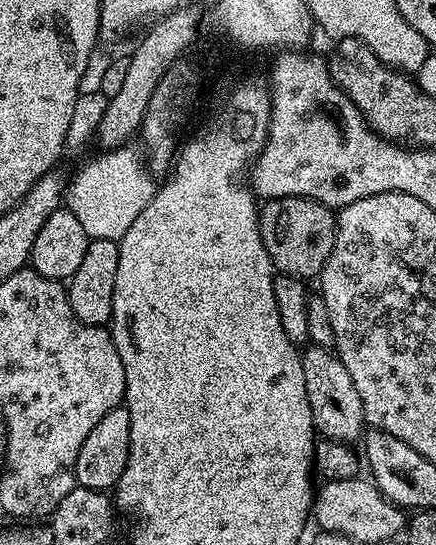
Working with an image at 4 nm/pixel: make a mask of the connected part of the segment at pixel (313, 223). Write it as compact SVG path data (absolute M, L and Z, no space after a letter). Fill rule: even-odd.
M301 196L266 200L258 212L258 227L274 270L302 281L316 278L334 247L336 216L322 203Z

